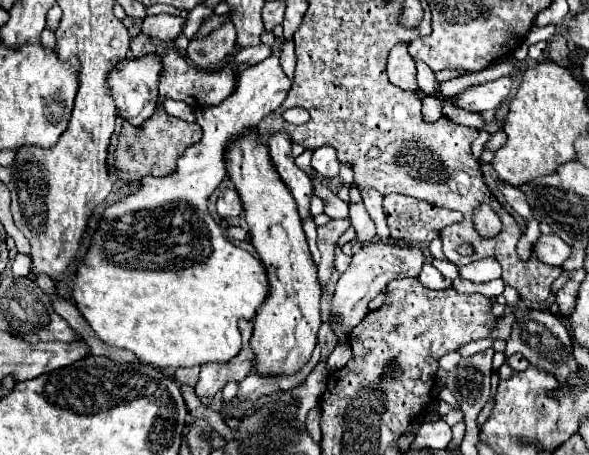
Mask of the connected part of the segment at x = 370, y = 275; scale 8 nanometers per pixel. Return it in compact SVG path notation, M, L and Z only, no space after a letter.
M384 241L364 245L352 257L352 263L350 263L348 271L344 275L340 275L340 279L338 279L338 285L336 285L336 291L334 291L334 297L332 297L332 305L330 305L330 313L336 315L334 323L340 325L348 335L368 315L368 303L378 293L382 293L392 279L418 277L422 265L424 265L424 255L418 247L390 245L390 243L384 243Z

